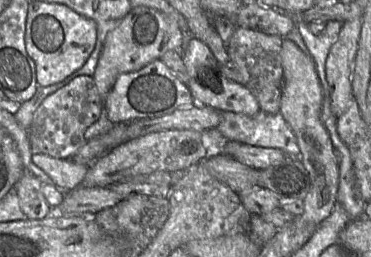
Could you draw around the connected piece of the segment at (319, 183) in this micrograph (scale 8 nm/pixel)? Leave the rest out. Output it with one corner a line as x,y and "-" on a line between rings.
283,40
281,59
284,82
280,99
280,113
296,136
300,160
307,170
311,186
304,198
304,213
300,219
311,222
317,228
332,212
337,201
340,171
333,155
333,144
321,120
323,90
308,53
303,52
295,42

